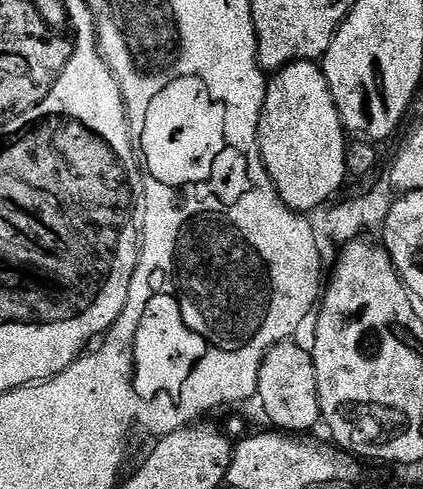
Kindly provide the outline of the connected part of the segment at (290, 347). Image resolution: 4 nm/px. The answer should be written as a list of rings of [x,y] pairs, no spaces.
[[[294,341],[282,342],[274,345],[266,353],[266,357],[261,363],[258,372],[258,392],[257,398],[260,399],[262,409],[267,419],[273,424],[273,428],[286,433],[308,433],[316,423],[321,422],[319,411],[319,393],[316,383],[313,354],[306,348],[298,347]]]

